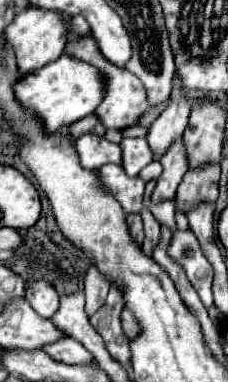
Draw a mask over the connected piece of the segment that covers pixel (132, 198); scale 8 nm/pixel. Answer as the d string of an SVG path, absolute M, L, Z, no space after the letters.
M105 164L103 168L99 168L99 182L115 196L125 214L141 212L145 182L139 176L129 178L121 166Z

